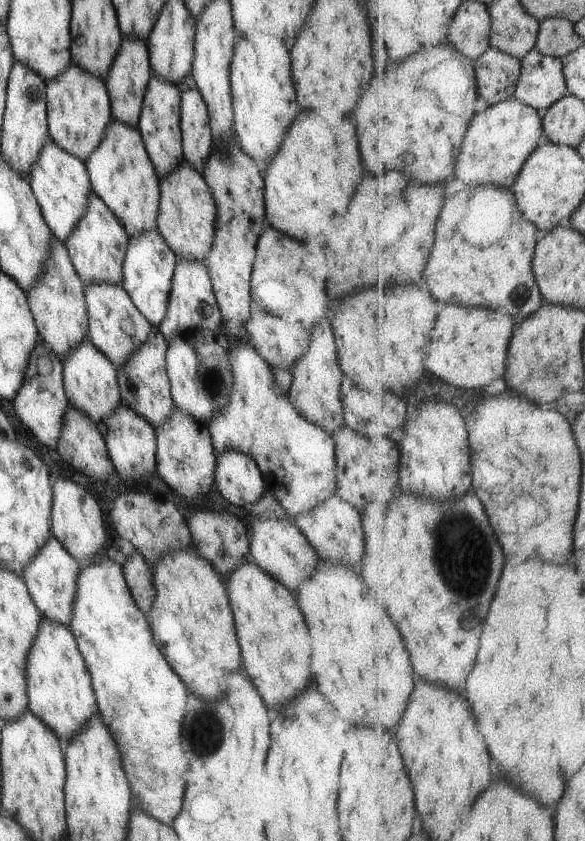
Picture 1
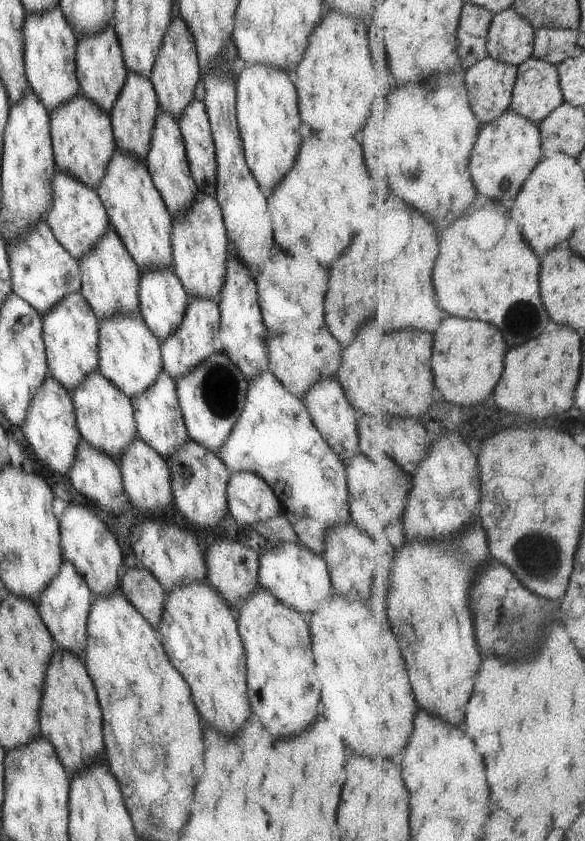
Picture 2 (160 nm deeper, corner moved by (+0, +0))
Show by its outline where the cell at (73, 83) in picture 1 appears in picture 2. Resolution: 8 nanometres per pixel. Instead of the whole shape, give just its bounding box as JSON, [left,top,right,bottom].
[48,92,116,191]

